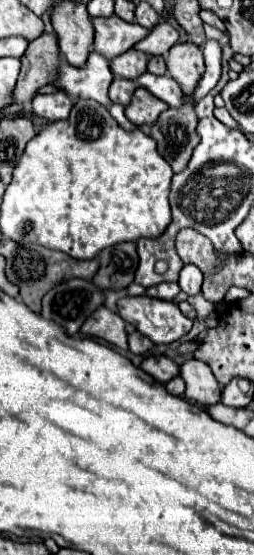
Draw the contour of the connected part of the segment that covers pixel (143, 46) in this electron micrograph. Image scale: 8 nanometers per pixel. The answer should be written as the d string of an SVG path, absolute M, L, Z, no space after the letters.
M159 22L147 34L147 38L143 38L141 42L135 44L135 48L141 50L141 52L145 52L145 54L149 54L149 56L163 56L177 42L179 42L179 32L173 26L169 26L167 22Z

